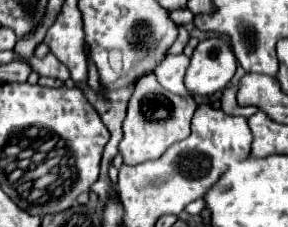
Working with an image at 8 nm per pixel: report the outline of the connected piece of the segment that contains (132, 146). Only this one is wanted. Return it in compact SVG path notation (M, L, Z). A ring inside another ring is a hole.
M154 73L144 75L128 103L128 115L124 119L124 139L120 141L120 151L124 155L124 163L138 165L148 159L160 157L172 143L182 141L190 135L190 121L196 111L196 101L192 97L178 97L158 85Z

